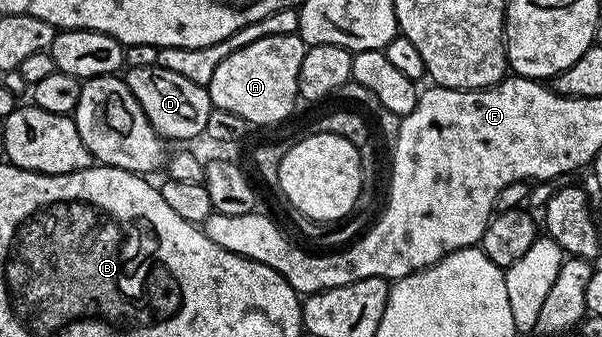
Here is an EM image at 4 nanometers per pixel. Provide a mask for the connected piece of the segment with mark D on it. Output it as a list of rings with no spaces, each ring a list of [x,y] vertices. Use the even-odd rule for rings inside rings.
[[[158,65],[131,68],[127,73],[126,81],[130,92],[134,92],[134,100],[138,100],[142,112],[146,112],[146,120],[150,120],[161,139],[177,138],[180,144],[184,144],[187,138],[204,134],[206,120],[210,120],[210,112],[214,109],[205,87]]]

